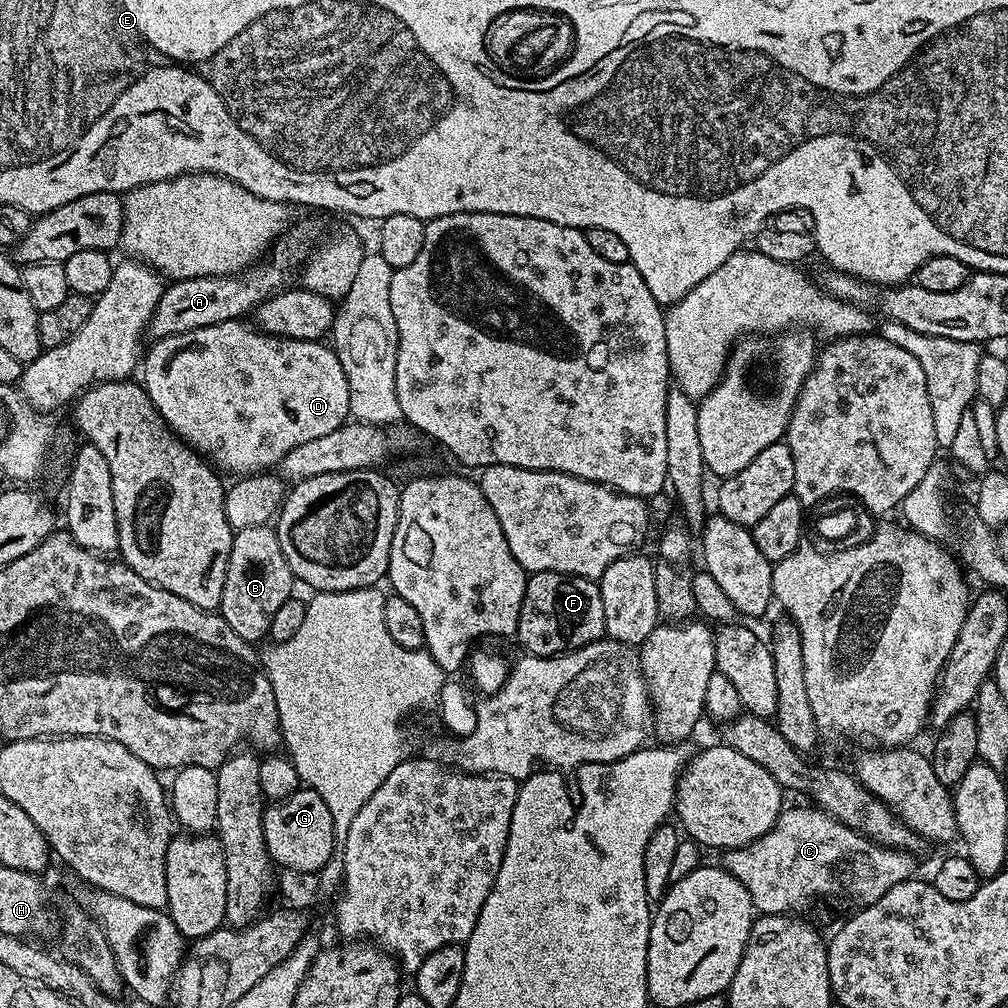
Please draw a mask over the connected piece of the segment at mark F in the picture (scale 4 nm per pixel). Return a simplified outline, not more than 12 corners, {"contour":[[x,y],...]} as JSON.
{"contour":[[529,575],[515,635],[563,656],[605,639],[597,581]]}

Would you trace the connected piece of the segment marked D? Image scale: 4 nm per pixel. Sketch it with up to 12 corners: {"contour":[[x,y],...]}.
{"contour":[[231,320],[155,341],[156,413],[232,474],[338,430],[318,340]]}

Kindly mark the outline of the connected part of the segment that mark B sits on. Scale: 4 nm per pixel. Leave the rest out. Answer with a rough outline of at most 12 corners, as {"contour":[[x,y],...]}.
{"contour":[[275,531],[232,537],[218,614],[265,639],[294,577]]}

